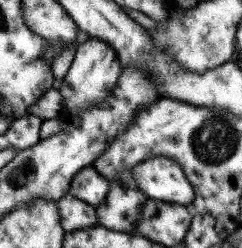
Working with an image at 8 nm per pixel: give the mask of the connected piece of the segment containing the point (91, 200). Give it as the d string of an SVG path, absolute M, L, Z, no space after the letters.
M90 165L75 173L68 193L97 208L105 202L109 187L109 181Z

